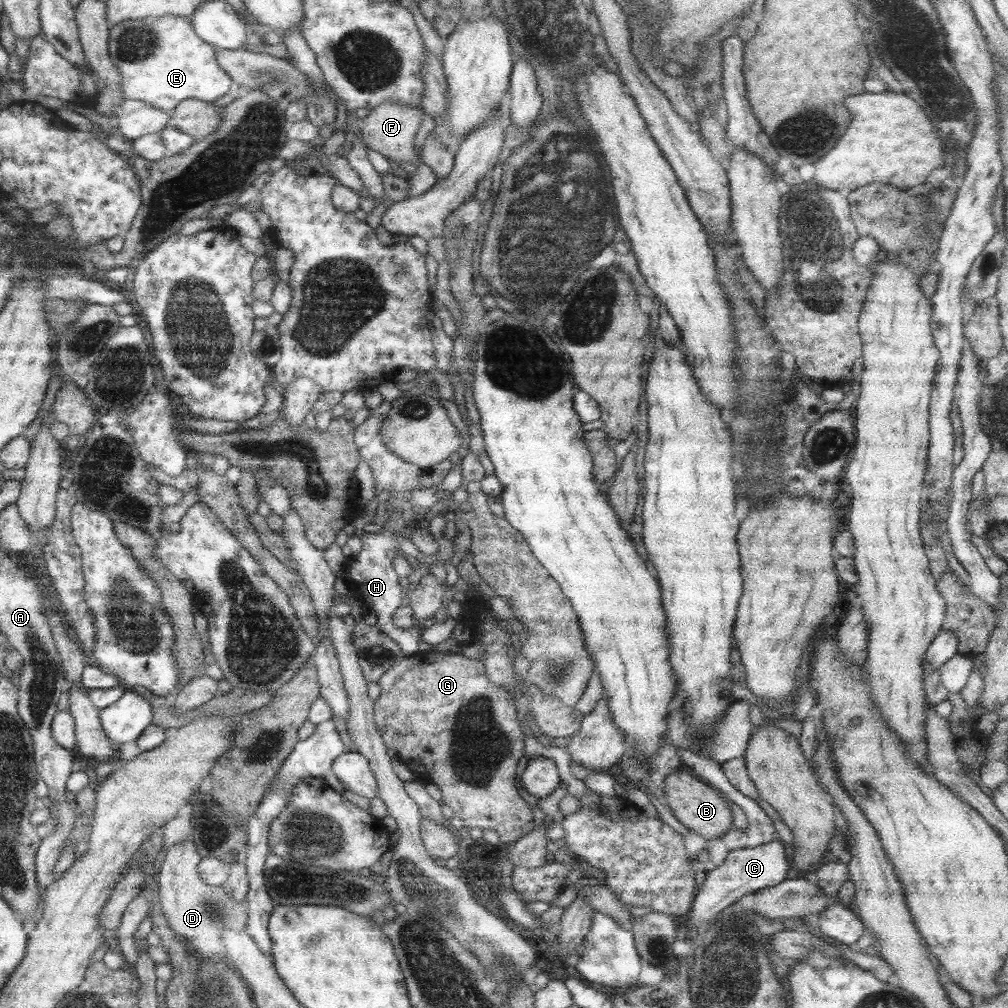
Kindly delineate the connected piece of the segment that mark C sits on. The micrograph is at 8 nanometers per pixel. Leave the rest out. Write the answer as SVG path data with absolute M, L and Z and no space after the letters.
M780 841L768 842L752 848L731 850L724 864L706 872L704 883L697 888L688 914L688 924L691 924L693 928L690 935L693 936L698 926L712 921L720 912L732 905L738 906L741 898L747 894L780 884L788 878L790 867L791 864L786 859L786 850Z

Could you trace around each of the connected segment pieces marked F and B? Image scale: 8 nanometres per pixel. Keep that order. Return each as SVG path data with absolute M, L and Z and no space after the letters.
M386 101L372 108L368 115L362 119L362 141L373 151L384 155L395 167L397 164L406 164L406 162L416 165L419 154L416 153L414 139L424 116L425 113L421 106Z
M677 770L666 778L662 789L673 816L686 826L691 834L695 833L711 841L730 833L730 828L733 827L733 817L727 800L718 790L701 781L698 776Z

